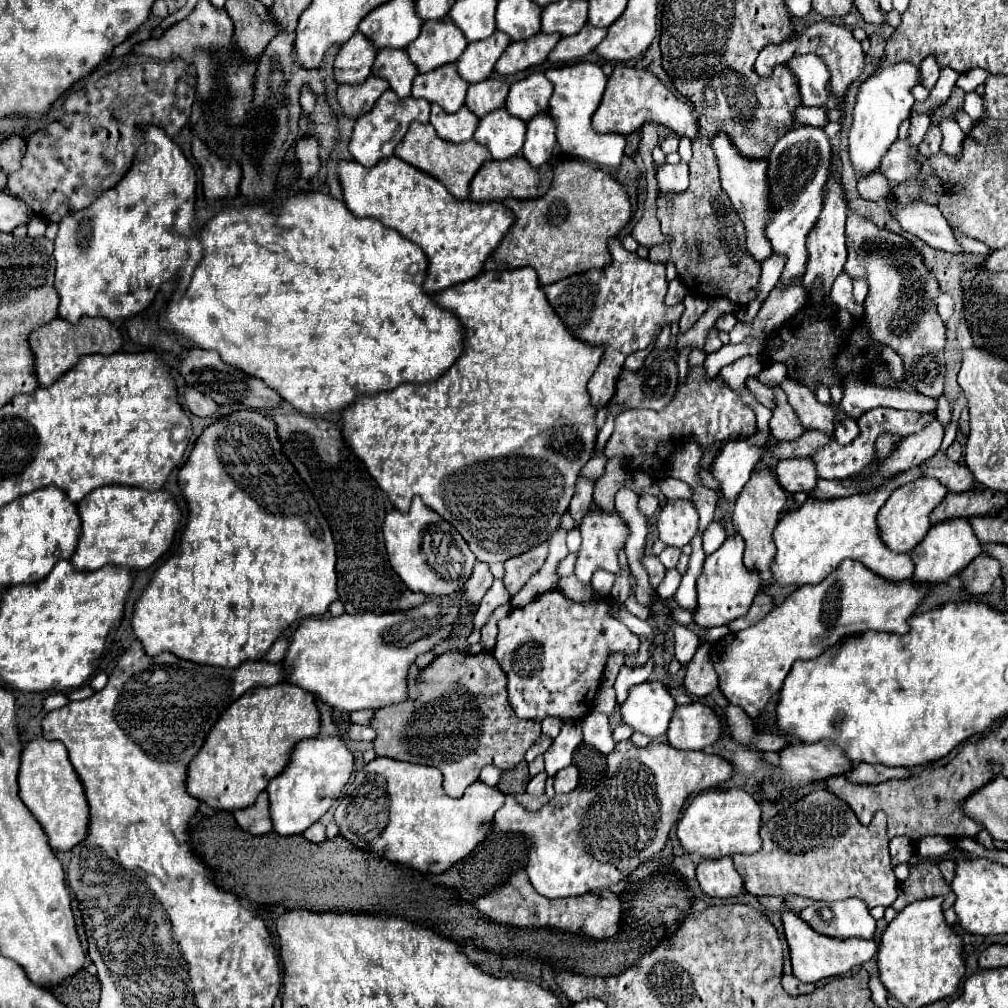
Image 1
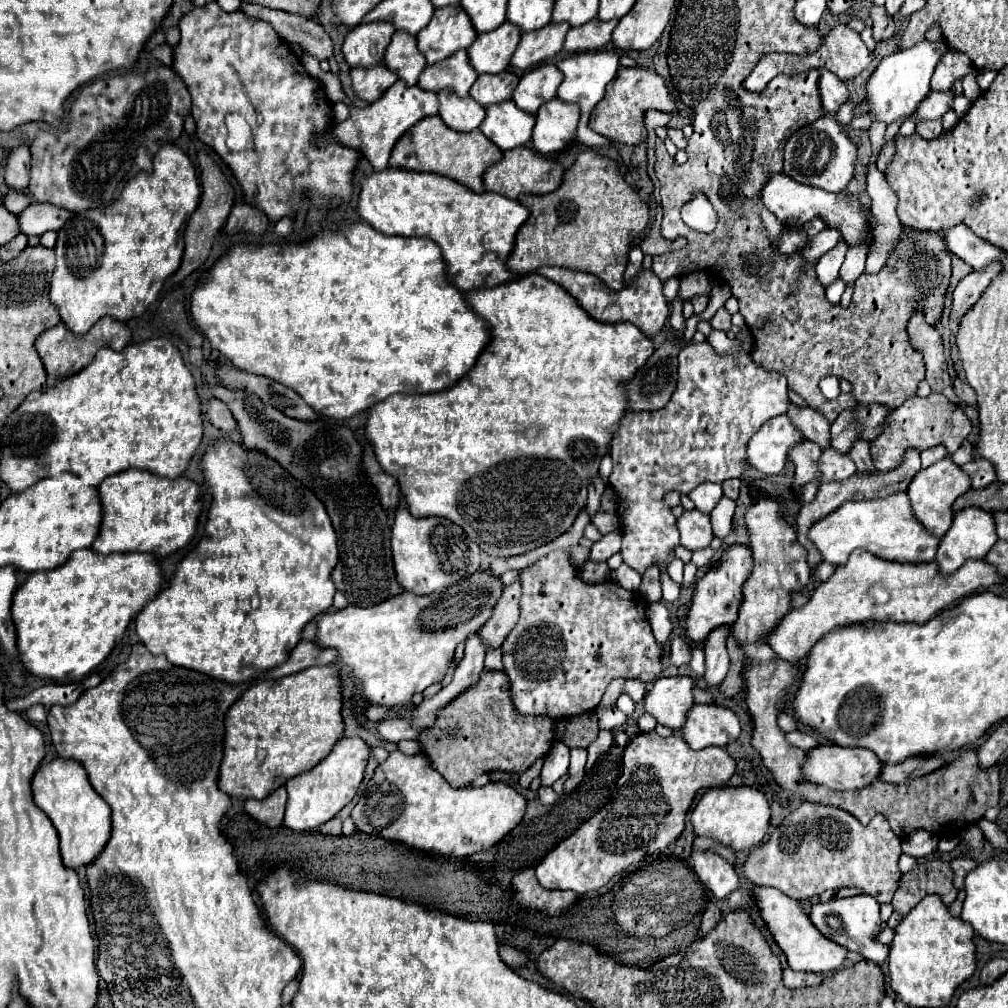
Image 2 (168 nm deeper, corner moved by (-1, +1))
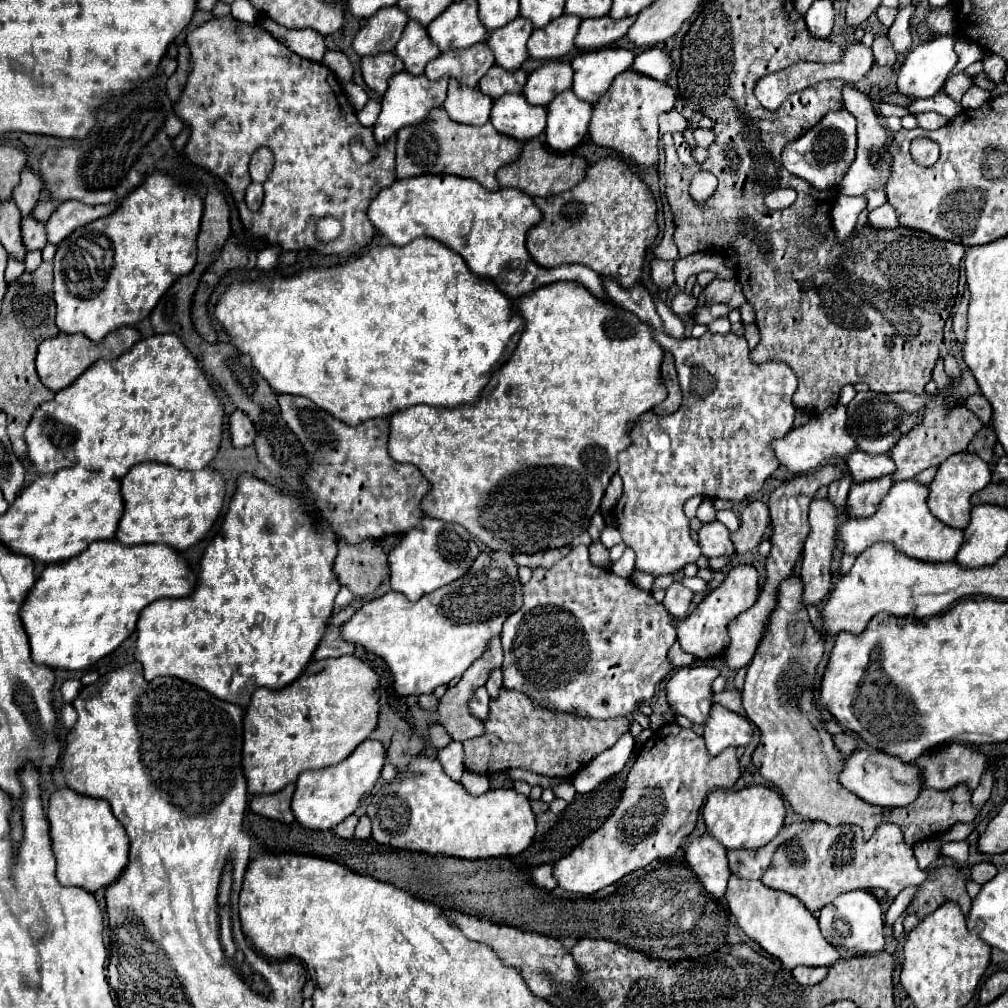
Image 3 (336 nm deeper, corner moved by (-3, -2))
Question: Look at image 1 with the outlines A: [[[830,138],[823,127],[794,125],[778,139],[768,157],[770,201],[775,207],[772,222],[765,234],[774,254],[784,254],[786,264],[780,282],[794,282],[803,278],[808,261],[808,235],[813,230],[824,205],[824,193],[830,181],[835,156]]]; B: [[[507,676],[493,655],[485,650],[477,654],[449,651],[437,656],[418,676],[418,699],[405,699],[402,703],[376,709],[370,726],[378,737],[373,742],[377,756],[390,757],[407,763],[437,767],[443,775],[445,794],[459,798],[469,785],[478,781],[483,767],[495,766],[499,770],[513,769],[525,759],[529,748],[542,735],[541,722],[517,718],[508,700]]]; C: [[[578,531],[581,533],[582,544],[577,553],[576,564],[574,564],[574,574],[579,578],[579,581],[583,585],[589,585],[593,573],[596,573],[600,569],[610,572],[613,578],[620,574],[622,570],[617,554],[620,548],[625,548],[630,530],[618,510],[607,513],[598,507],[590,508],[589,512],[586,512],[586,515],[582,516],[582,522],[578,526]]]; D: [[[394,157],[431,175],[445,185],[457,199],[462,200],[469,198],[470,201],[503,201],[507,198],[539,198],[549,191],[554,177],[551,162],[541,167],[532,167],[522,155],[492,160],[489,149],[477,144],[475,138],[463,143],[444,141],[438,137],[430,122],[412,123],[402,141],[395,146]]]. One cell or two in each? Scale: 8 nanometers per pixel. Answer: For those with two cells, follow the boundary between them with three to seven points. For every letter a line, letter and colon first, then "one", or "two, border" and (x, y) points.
A: one
B: one
C: one
D: two, border (491, 160), (487, 160), (470, 180), (468, 197)

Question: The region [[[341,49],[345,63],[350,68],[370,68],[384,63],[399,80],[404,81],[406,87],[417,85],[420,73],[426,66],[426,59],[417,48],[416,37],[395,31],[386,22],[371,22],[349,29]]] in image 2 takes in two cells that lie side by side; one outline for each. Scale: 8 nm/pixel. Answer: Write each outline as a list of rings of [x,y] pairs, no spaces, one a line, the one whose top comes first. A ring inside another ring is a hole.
[[[371,22],[349,29],[341,48],[346,65],[370,68],[381,63],[394,31],[386,22]]]
[[[394,31],[381,63],[394,72],[399,80],[403,80],[406,87],[411,87],[417,85],[420,73],[426,66],[426,59],[417,48],[416,37]]]

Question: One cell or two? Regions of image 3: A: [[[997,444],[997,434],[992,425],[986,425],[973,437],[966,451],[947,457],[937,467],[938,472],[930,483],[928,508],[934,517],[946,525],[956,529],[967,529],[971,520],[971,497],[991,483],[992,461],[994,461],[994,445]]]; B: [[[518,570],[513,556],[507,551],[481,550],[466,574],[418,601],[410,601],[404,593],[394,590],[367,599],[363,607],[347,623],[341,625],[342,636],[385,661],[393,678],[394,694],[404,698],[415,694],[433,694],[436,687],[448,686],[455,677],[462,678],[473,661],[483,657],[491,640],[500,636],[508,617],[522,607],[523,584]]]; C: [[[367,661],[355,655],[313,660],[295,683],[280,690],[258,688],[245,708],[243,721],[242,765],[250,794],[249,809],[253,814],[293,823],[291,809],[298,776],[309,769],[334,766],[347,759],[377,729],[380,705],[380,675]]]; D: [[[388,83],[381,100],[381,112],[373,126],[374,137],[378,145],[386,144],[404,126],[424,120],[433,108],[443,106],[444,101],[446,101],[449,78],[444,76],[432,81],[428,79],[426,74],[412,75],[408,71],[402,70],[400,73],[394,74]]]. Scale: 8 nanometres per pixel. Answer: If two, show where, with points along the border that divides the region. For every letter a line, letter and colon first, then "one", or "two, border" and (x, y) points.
A: two, border (967, 450), (975, 452), (991, 463)
B: one
C: two, border (294, 784), (289, 783), (275, 792), (262, 792), (250, 796)
D: one

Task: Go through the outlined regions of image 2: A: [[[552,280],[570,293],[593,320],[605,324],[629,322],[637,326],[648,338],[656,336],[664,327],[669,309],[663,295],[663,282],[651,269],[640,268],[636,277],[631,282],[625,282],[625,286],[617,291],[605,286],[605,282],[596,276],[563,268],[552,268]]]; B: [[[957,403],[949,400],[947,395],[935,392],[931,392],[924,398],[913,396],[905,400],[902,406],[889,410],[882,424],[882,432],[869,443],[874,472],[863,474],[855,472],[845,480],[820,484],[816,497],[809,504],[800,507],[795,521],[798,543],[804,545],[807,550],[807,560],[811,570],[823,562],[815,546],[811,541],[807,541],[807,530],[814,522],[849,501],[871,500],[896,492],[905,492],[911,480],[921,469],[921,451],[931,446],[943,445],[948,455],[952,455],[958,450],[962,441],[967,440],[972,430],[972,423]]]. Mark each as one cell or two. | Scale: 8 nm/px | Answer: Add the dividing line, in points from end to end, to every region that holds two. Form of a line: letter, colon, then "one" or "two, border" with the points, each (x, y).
A: one
B: two, border (920, 451), (910, 446), (904, 451), (900, 461), (891, 469), (875, 471)

